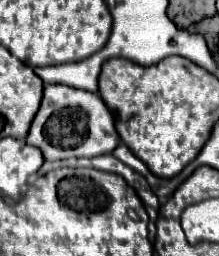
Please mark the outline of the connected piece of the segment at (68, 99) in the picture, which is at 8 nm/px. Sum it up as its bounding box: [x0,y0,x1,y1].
[26,83,120,161]

